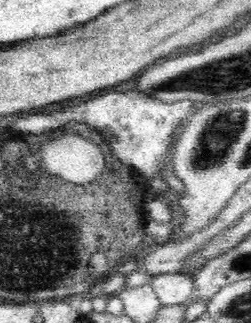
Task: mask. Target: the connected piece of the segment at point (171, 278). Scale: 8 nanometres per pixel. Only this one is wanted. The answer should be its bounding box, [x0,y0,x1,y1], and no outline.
[150,274,196,306]

